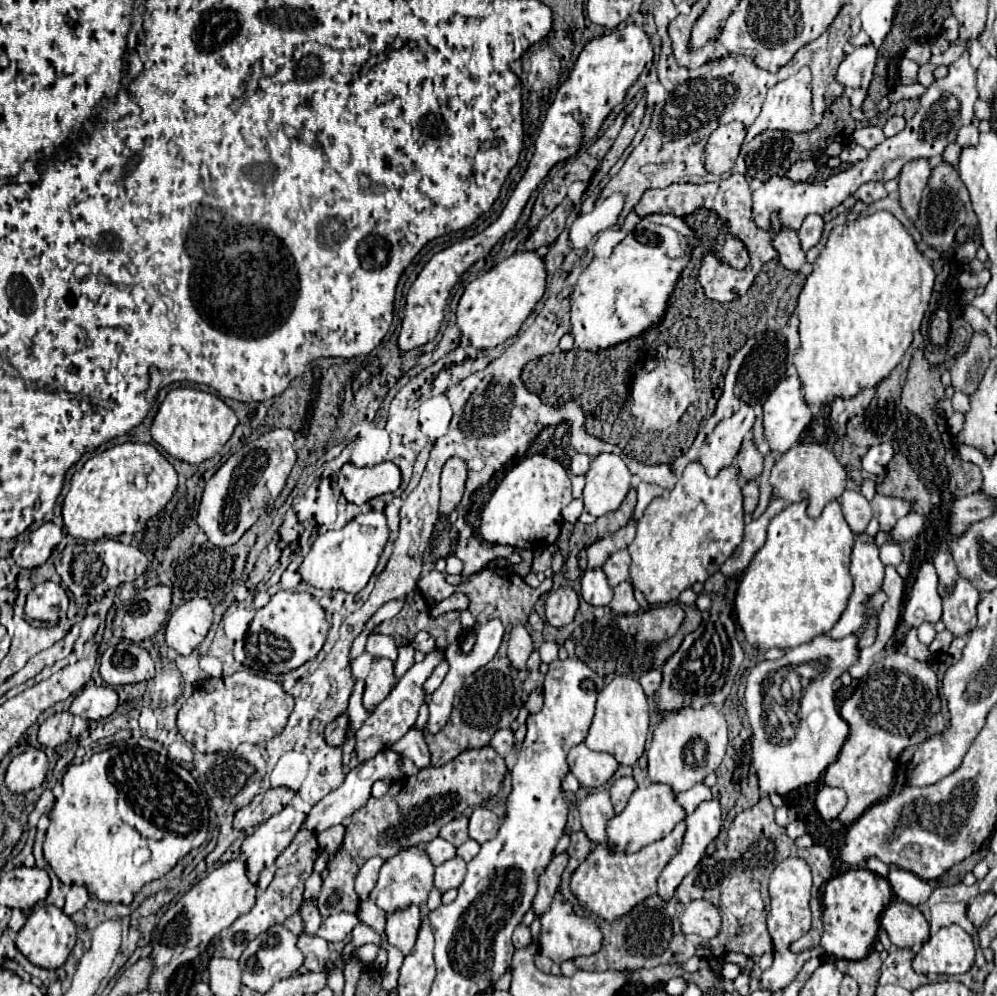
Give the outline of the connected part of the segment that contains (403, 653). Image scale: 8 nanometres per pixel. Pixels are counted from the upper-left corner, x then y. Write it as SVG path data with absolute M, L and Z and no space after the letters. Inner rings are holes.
M407 645L407 647L401 647L401 649L399 649L399 657L397 657L397 661L395 661L395 675L397 675L397 679L399 679L399 677L403 677L403 675L405 675L405 671L413 667L413 663L415 663L413 653L415 653L415 649L413 649L411 645Z

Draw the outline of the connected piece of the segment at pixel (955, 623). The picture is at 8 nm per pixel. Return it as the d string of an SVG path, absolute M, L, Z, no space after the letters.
M957 579L957 585L943 599L943 617L941 617L947 631L951 631L953 637L965 637L973 631L977 623L975 611L977 603L979 591L967 579Z

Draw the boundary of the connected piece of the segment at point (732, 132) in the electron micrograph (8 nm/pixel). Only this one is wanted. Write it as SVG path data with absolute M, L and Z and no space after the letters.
M727 123L711 133L705 145L705 169L711 175L725 175L733 169L739 155L741 143L745 139L743 123Z

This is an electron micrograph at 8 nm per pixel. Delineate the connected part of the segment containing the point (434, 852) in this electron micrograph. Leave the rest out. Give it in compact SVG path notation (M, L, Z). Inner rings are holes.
M435 837L433 841L429 841L425 845L425 853L433 861L433 865L441 865L441 863L445 863L445 861L449 861L449 859L455 857L455 847L451 843L447 843L445 839Z

